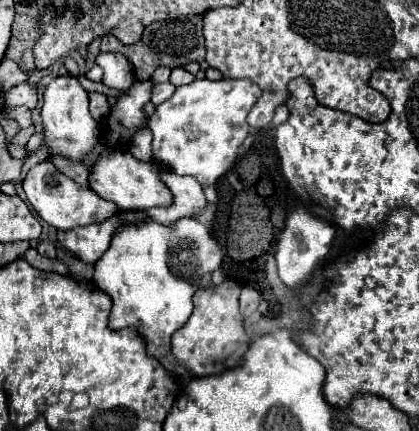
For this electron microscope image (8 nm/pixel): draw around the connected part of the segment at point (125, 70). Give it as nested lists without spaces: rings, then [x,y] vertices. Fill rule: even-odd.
[[[100,53],[96,57],[96,63],[104,69],[102,75],[102,83],[106,87],[114,87],[114,89],[130,89],[136,79],[132,73],[132,65],[128,63],[128,59],[124,59],[124,55],[114,55],[114,53]]]

